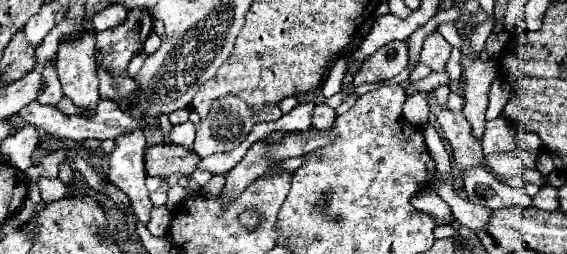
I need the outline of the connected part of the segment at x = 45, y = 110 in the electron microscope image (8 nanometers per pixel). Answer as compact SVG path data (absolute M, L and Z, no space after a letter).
M100 98L96 114L94 114L92 118L84 118L84 116L66 116L66 114L62 114L60 110L56 110L56 108L50 106L50 104L32 102L32 104L24 106L24 108L18 112L18 116L20 116L24 122L36 126L38 130L44 130L44 132L54 134L54 136L60 136L60 138L76 140L76 142L82 142L82 140L106 140L106 138L112 138L112 140L114 140L116 136L120 136L120 134L124 134L124 132L128 132L128 130L132 130L132 128L136 128L136 126L146 128L146 122L144 122L142 118L130 118L128 114L122 114L118 108L112 108L112 106L114 106L114 102L110 102L110 100L106 100L106 98Z

